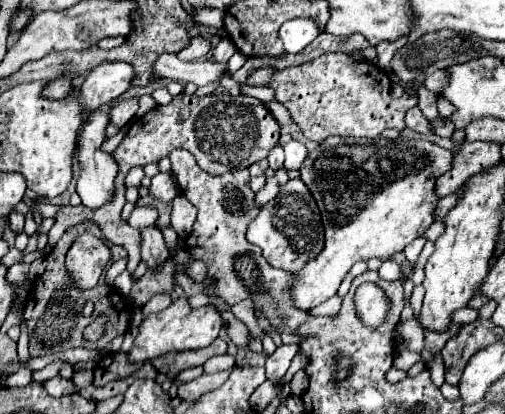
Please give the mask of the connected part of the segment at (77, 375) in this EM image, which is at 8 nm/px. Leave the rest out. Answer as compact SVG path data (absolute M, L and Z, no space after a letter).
M87 369L75 371L75 373L73 373L73 383L75 383L75 387L79 387L79 389L93 385L93 371L87 371Z

